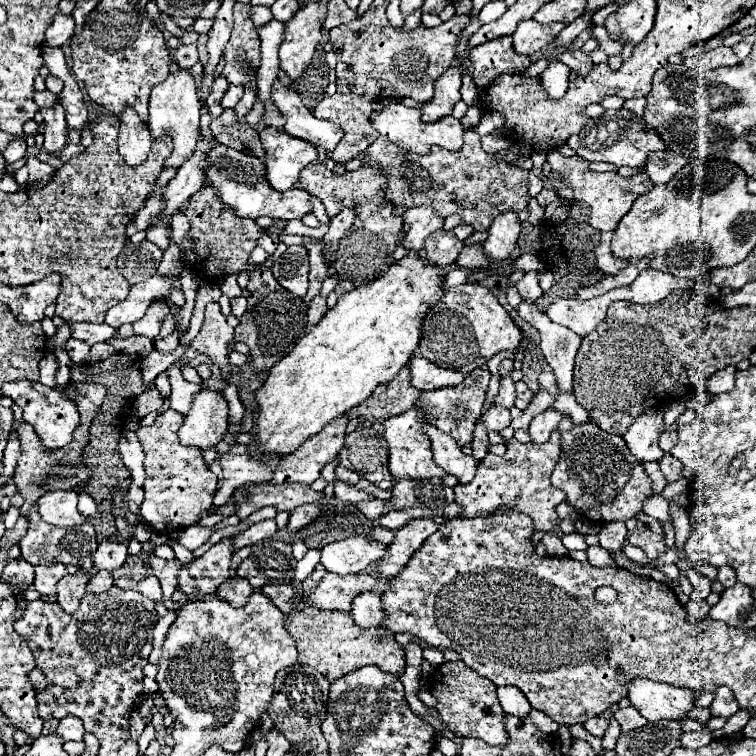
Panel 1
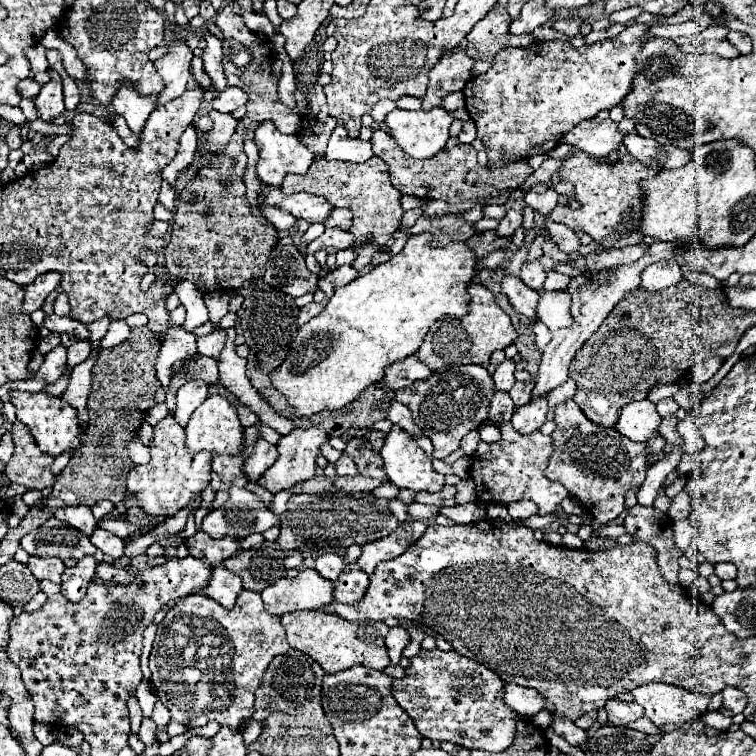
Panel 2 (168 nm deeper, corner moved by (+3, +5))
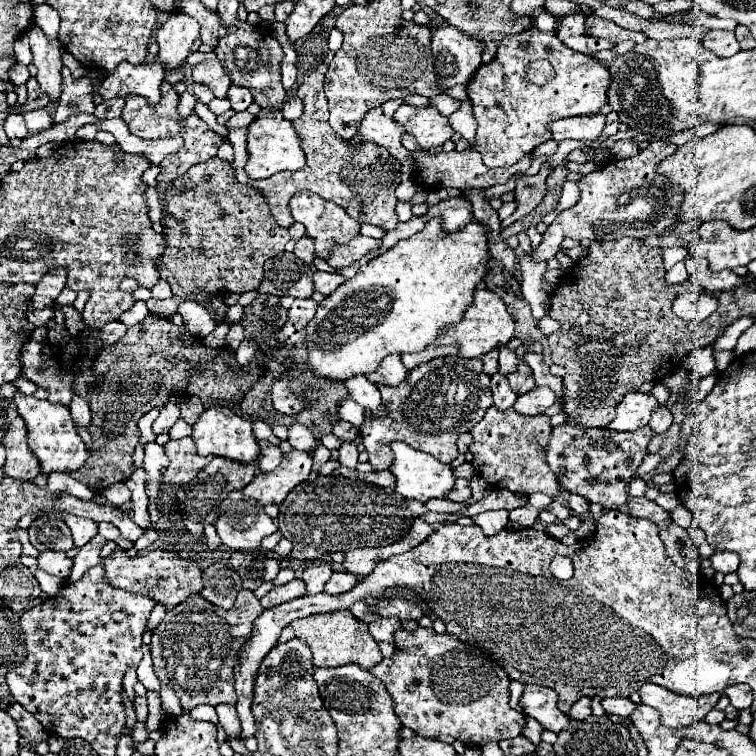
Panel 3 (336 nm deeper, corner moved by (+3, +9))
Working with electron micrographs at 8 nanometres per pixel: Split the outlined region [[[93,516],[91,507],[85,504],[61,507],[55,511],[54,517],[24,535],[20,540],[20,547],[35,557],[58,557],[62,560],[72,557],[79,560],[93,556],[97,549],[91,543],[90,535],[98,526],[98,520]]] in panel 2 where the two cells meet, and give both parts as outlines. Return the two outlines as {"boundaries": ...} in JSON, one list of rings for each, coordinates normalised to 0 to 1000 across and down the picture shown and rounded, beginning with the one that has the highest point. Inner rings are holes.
{"boundaries":[[[[107,667],[98,671],[86,669],[75,673],[71,685],[91,693],[91,696],[101,697],[101,700],[112,705],[112,708],[119,709],[123,706],[127,696],[130,696],[130,688],[123,683],[120,671]]],[[[67,684],[53,697],[41,701],[26,714],[26,724],[46,737],[77,737],[77,739],[110,739],[128,729],[119,709],[101,697]]]]}

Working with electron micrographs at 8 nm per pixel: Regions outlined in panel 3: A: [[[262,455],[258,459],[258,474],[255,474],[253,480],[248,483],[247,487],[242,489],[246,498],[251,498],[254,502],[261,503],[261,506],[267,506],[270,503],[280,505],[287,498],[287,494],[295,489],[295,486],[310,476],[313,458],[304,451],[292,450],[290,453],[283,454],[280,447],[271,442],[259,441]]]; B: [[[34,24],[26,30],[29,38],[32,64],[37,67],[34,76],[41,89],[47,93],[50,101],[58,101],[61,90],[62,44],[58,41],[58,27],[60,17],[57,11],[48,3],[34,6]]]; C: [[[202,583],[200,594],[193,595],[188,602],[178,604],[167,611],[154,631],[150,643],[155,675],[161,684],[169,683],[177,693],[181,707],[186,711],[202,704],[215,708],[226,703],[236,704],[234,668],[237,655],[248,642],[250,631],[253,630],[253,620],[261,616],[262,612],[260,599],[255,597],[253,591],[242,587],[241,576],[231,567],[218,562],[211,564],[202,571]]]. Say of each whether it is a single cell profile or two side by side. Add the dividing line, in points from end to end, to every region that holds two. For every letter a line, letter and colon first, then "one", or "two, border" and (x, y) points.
A: two, border (283, 454), (280, 462), (274, 468), (268, 471), (259, 471)
B: two, border (33, 24), (36, 24), (49, 38), (57, 40)
C: two, border (244, 588), (236, 595), (228, 609), (210, 603), (200, 594)

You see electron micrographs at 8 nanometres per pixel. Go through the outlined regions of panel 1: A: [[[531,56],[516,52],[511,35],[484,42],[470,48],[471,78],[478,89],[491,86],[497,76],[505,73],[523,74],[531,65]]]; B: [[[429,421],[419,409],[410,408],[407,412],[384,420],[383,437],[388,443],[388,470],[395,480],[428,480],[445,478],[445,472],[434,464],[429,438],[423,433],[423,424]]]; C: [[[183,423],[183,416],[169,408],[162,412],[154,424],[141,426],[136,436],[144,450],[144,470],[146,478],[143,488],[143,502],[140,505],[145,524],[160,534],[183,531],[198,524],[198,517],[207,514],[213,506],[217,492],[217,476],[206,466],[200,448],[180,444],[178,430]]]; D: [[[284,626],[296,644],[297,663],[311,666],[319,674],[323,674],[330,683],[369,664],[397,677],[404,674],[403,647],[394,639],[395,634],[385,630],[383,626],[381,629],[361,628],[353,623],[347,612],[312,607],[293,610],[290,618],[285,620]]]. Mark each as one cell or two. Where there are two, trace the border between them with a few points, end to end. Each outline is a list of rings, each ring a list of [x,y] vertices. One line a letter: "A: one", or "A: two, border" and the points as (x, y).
A: one
B: one
C: one
D: one

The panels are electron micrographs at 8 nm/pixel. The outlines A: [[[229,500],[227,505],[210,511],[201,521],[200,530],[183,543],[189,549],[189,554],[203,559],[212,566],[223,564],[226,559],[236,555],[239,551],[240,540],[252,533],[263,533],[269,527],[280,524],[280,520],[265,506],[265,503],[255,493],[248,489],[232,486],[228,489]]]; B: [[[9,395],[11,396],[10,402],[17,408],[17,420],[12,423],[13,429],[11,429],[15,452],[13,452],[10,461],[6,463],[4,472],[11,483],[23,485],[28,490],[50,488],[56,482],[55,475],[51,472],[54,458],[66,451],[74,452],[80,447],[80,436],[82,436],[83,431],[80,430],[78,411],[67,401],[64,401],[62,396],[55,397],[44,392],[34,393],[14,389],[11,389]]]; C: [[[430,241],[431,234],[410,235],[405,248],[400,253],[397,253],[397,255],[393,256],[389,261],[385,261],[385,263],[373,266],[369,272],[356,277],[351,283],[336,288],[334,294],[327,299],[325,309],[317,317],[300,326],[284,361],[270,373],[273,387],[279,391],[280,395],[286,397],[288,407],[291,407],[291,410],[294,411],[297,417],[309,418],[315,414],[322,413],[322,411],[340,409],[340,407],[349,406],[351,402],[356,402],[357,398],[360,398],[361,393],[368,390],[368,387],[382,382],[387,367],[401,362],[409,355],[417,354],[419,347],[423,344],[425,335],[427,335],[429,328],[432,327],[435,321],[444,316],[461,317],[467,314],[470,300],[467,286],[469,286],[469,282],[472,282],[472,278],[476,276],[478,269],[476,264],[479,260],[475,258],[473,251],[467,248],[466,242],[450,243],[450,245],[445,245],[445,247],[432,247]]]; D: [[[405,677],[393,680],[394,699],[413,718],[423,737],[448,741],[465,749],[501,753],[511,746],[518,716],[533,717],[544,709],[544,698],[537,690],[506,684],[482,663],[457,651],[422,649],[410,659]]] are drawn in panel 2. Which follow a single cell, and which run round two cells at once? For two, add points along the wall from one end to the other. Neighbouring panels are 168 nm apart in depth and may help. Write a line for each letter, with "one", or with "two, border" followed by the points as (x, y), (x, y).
A: two, border (200, 530), (212, 538), (219, 538), (222, 535), (229, 534), (236, 536), (239, 540)
B: two, border (17, 420), (20, 420), (25, 425), (38, 448), (42, 452), (47, 452), (54, 457)
C: one
D: two, border (505, 683), (501, 692), (502, 700), (506, 706), (518, 715)

